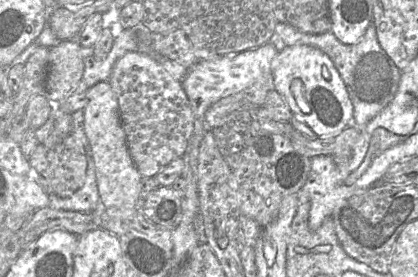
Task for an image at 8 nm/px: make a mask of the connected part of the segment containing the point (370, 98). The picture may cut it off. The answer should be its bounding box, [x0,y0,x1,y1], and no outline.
[270,22,401,127]

